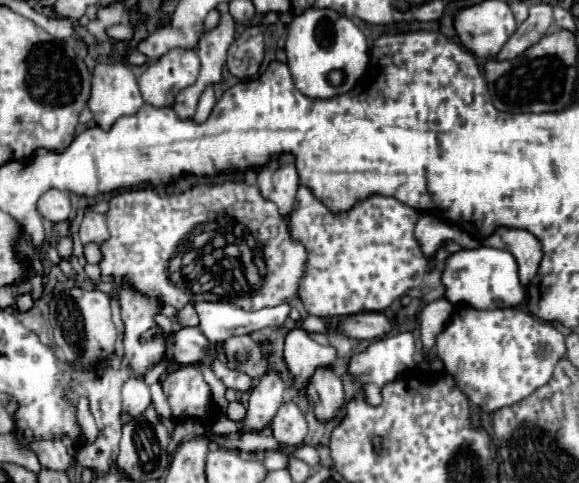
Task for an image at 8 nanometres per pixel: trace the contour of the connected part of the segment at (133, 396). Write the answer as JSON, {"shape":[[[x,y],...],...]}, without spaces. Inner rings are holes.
{"shape":[[[131,375],[123,385],[123,411],[131,417],[139,417],[151,403],[149,387],[141,377]]]}

